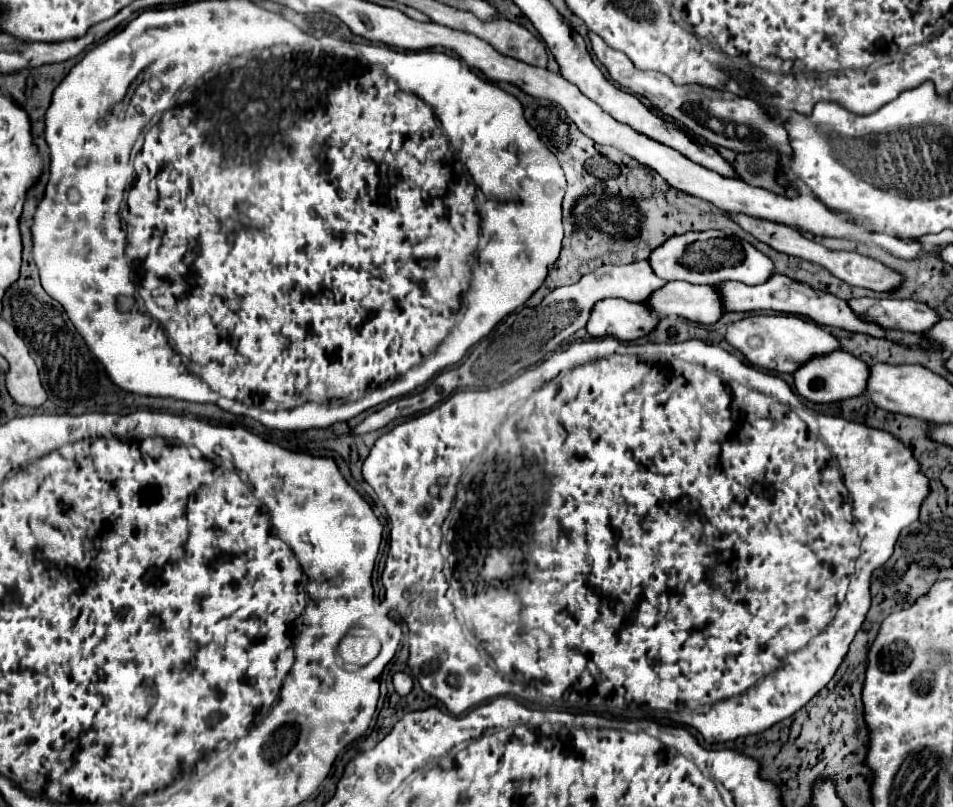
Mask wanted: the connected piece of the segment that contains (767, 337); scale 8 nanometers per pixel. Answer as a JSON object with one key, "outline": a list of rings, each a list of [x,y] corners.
{"outline":[[[752,316],[728,324],[726,340],[734,348],[738,348],[752,364],[780,374],[794,374],[808,360],[842,350],[840,342],[832,334],[828,334],[814,322],[806,322],[796,316]]]}

